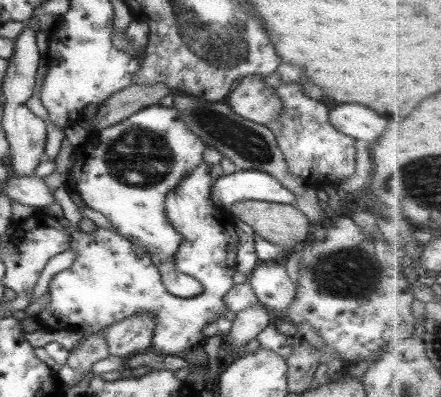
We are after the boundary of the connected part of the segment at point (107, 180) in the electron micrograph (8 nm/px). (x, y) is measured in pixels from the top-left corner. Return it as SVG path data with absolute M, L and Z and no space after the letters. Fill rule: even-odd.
M152 104L138 109L132 116L118 121L105 129L89 131L84 144L74 150L72 158L75 160L69 175L67 188L71 188L92 210L104 215L114 232L120 238L129 242L141 252L146 252L159 271L162 285L166 292L177 298L191 298L202 292L202 286L190 276L177 272L173 266L174 253L178 244L182 242L182 235L170 225L165 215L164 199L166 193L180 183L188 173L202 163L202 150L205 144L194 132L186 128L186 124L178 118L178 112L173 106Z

